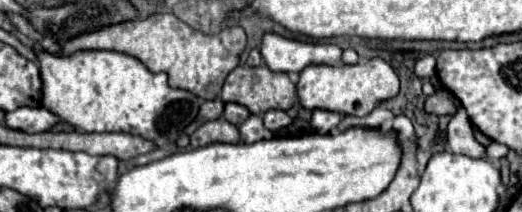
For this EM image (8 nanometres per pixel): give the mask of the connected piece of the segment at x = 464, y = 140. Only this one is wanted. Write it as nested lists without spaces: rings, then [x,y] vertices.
[[[433,76],[431,82],[435,86],[436,90],[443,90],[451,94],[455,104],[459,106],[459,112],[451,118],[449,126],[447,126],[447,144],[449,148],[455,152],[455,154],[465,154],[465,156],[471,156],[471,158],[485,158],[485,148],[475,140],[473,136],[473,128],[471,128],[471,122],[465,114],[465,110],[461,108],[461,102],[455,97],[449,90],[443,88],[437,76]]]

